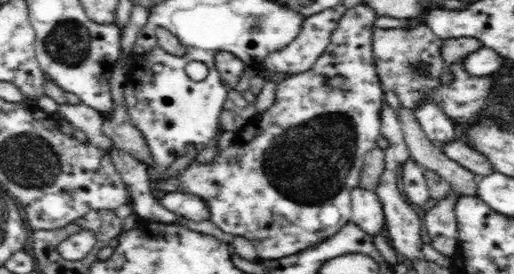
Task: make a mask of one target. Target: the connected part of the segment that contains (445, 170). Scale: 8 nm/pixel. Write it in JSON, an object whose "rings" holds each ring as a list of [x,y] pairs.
{"rings":[[[402,106],[402,109],[397,113],[397,118],[402,121],[403,136],[411,159],[445,179],[455,193],[462,196],[478,196],[478,175],[474,175],[456,161],[449,159],[439,147],[436,147],[425,136],[424,130],[413,117],[413,110]]]}

